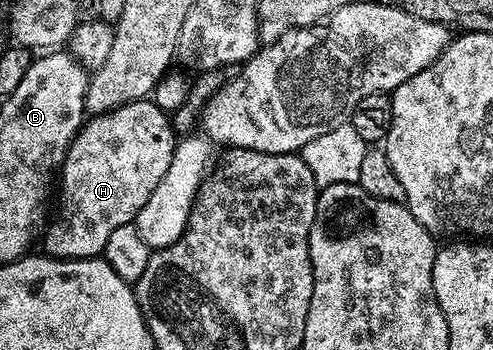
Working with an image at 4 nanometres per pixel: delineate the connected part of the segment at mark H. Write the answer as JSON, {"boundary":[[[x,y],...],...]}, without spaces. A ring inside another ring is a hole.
{"boundary":[[[147,98],[90,117],[72,140],[60,167],[61,199],[49,231],[43,234],[44,253],[51,258],[104,255],[111,232],[133,222],[151,192],[159,188],[159,180],[174,158],[176,140],[168,113]]]}

